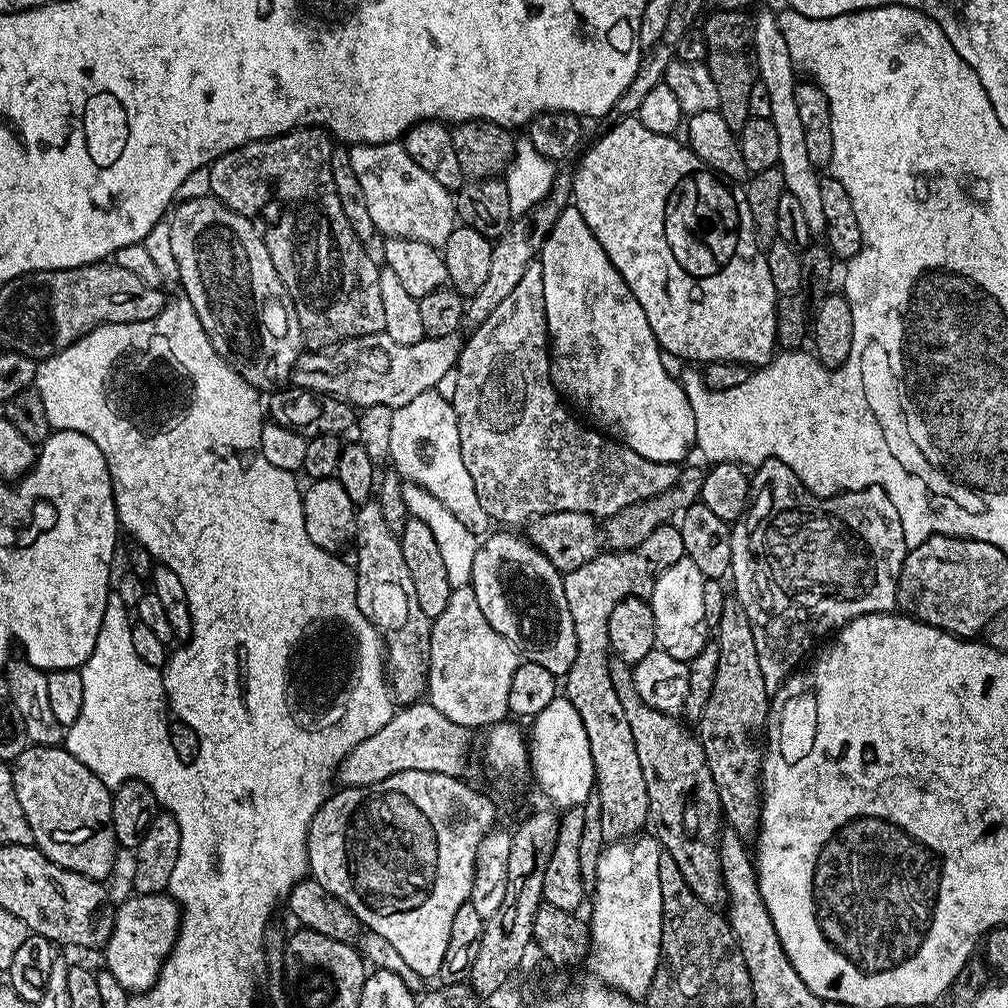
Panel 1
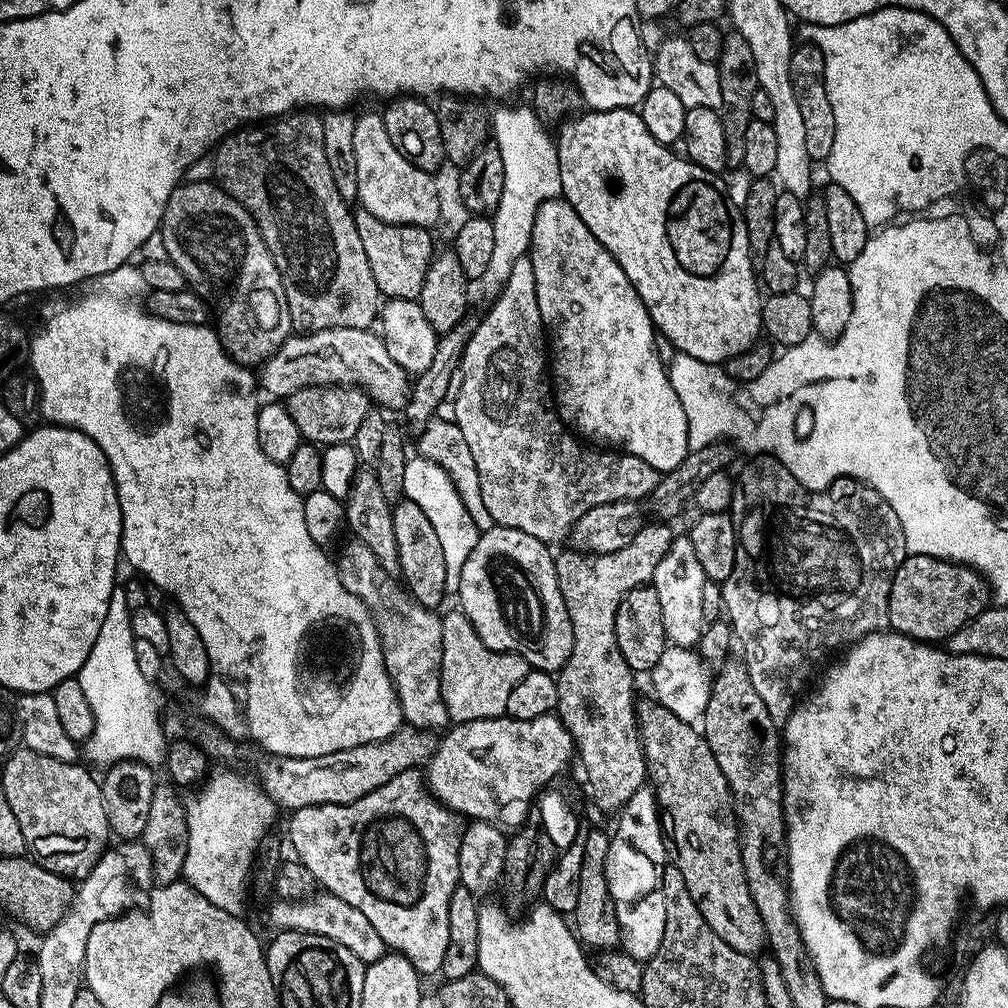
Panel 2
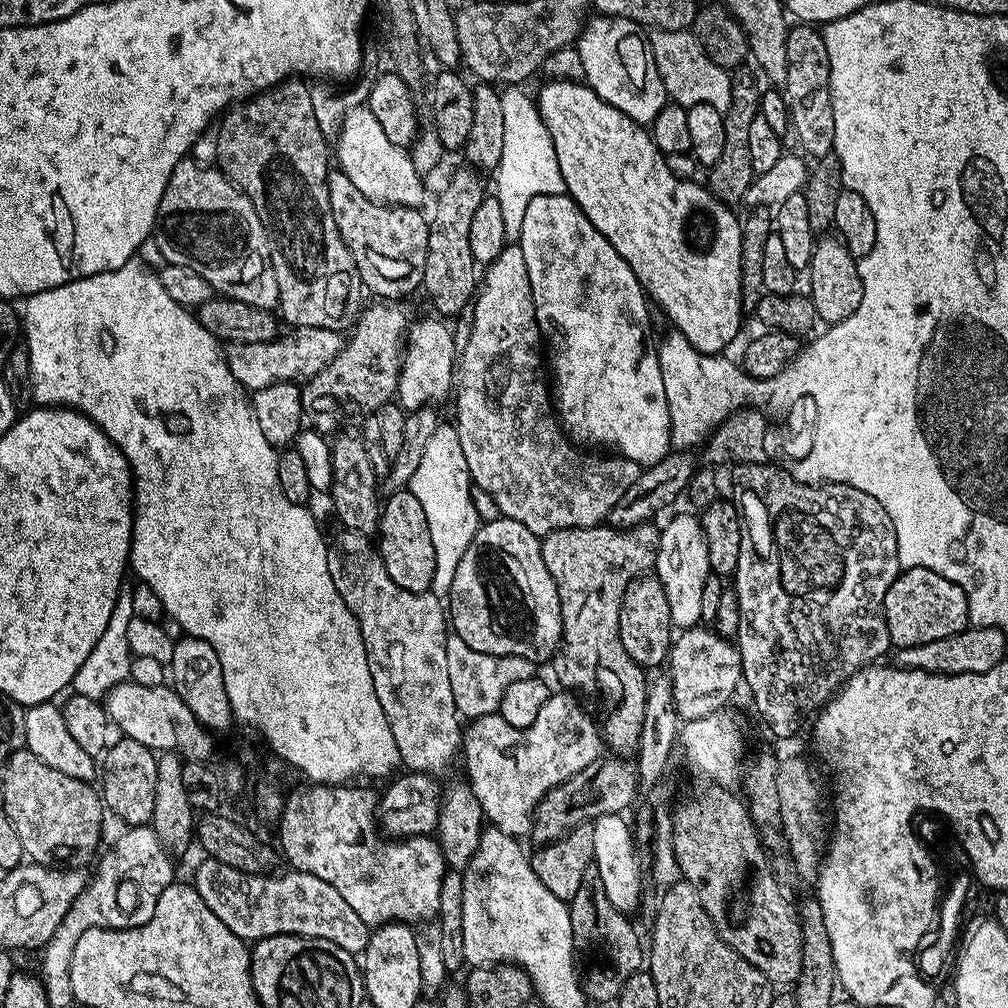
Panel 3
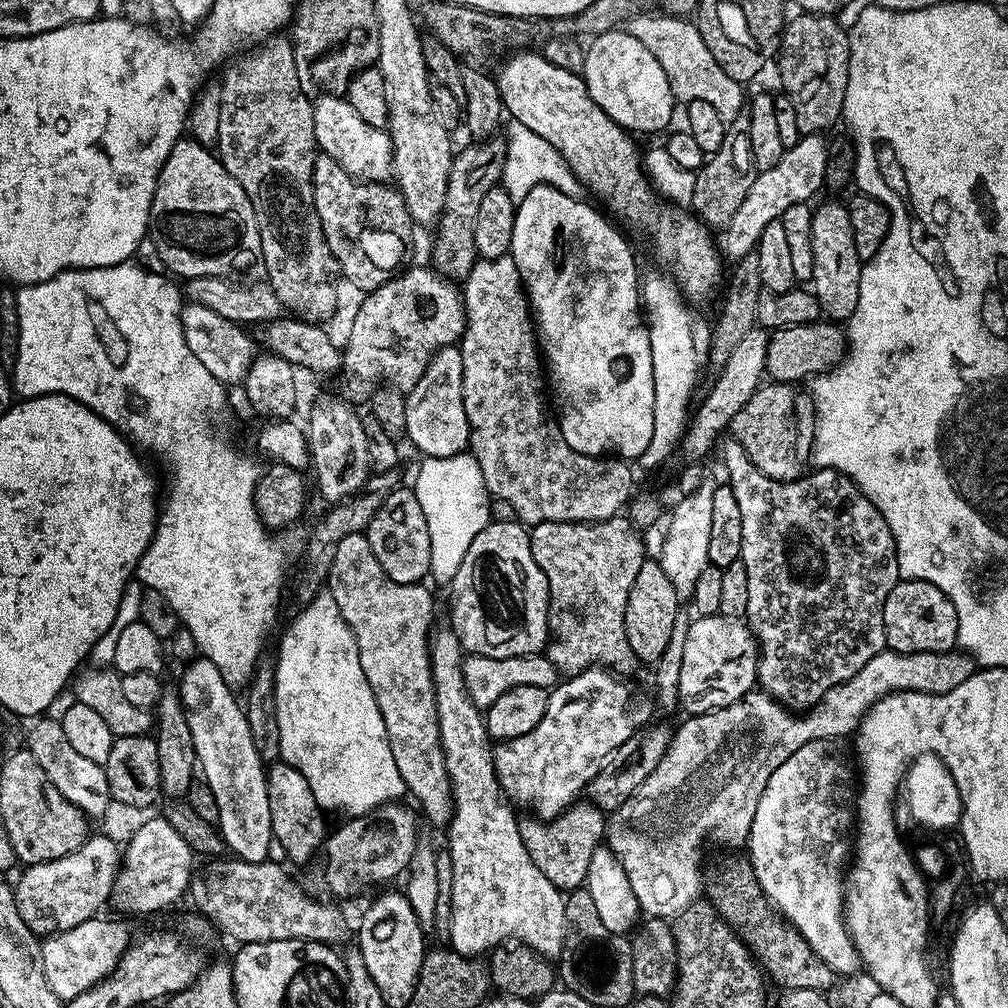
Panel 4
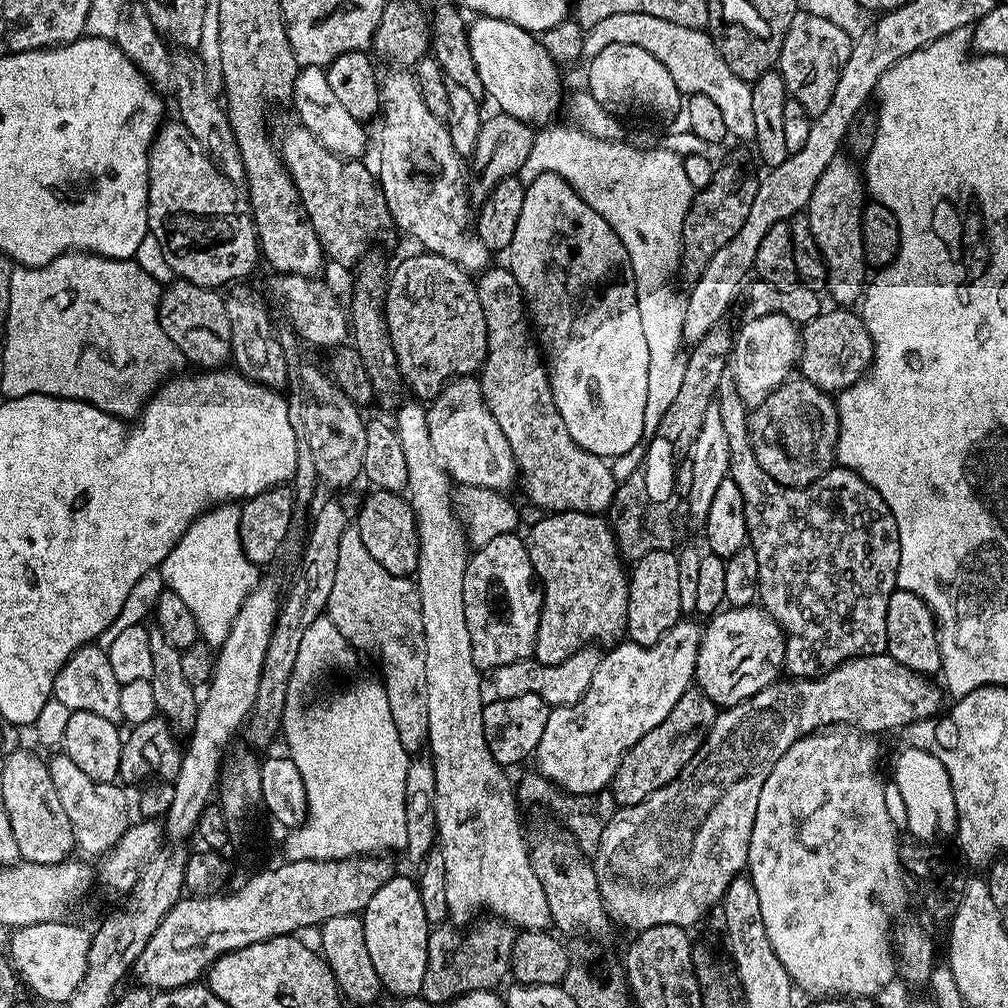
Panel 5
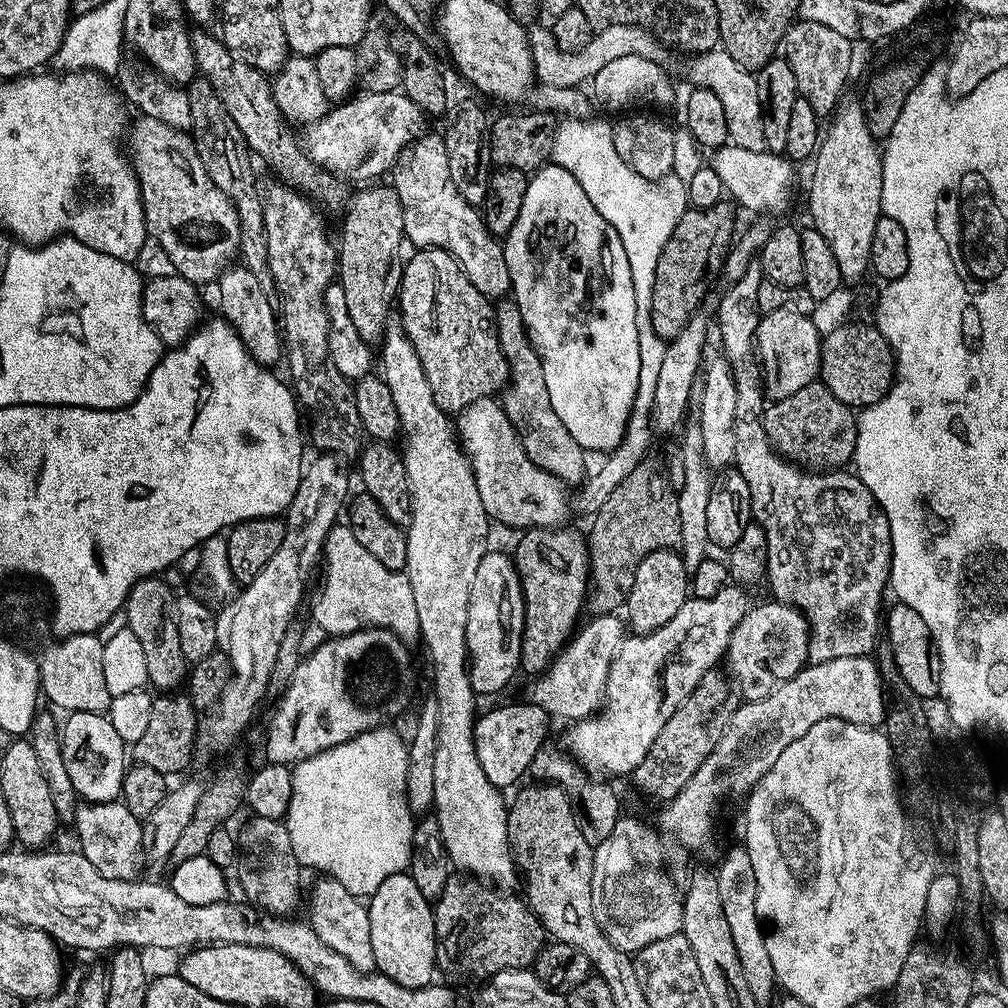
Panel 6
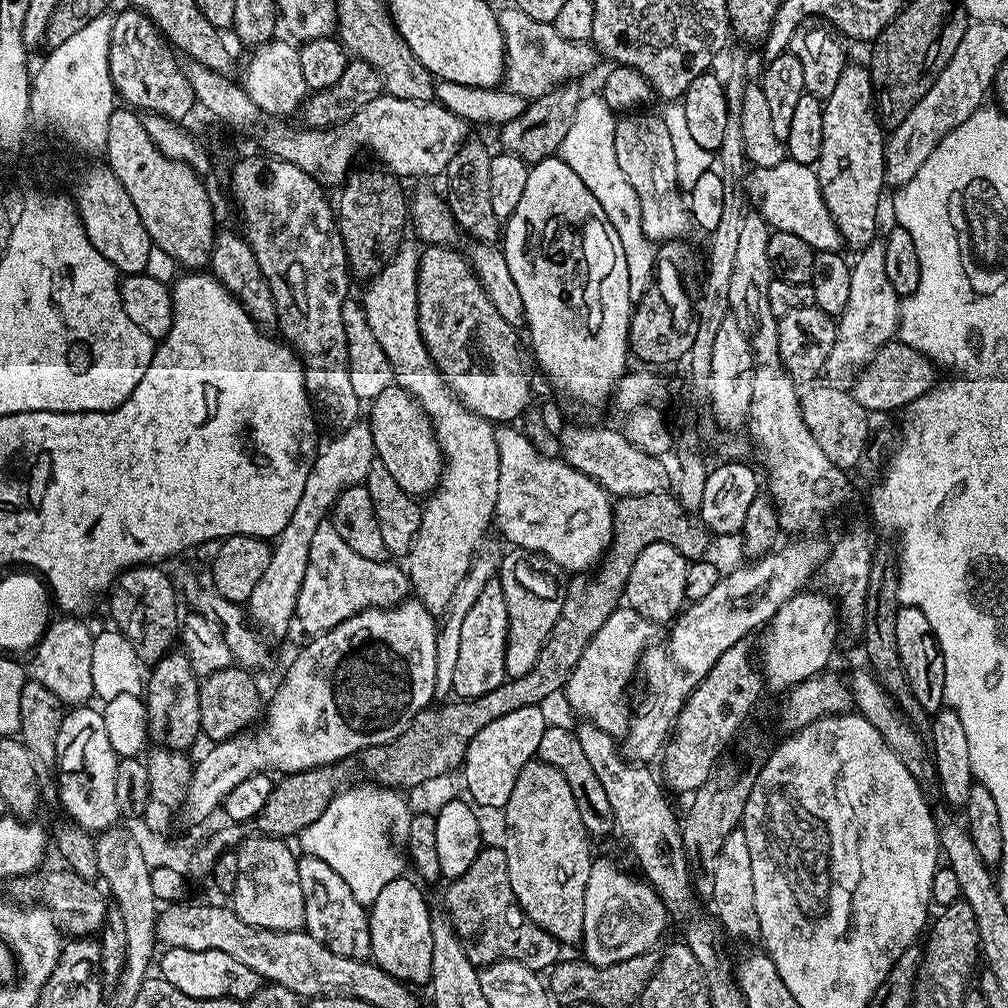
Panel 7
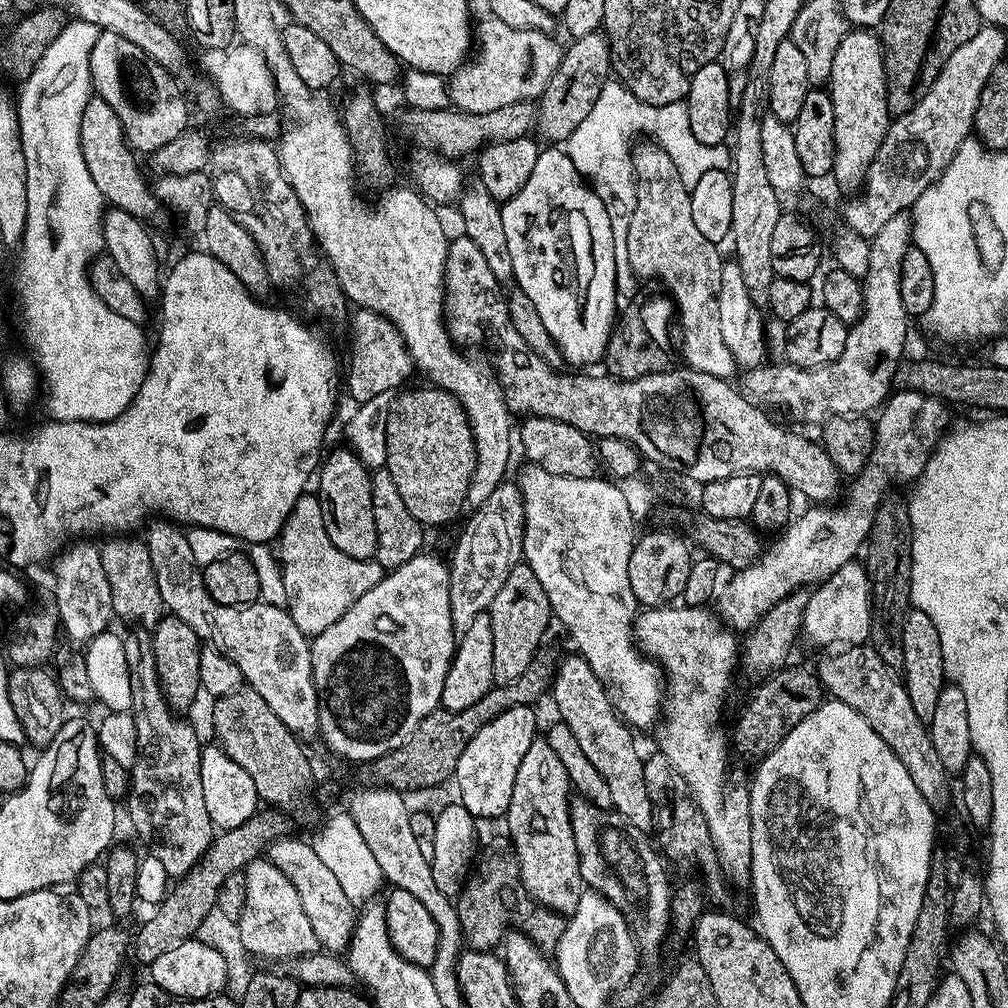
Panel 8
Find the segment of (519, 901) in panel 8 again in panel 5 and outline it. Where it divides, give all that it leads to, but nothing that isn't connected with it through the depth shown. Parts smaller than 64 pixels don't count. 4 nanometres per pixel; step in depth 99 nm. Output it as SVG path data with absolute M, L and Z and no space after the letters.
M499 918L481 919L467 931L448 922L433 927L428 934L426 978L422 978L420 996L426 1002L434 1002L439 1006L442 1002L450 1002L471 992L499 989L504 975L507 977L510 972L517 935L517 929L513 925Z

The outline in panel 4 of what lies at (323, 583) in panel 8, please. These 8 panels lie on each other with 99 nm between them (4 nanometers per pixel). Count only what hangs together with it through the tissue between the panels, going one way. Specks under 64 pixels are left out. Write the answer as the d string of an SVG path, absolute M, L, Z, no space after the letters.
M364 532L346 534L346 538L338 542L334 566L327 582L334 602L338 602L338 610L342 610L342 616L346 618L358 642L362 670L374 690L378 710L382 710L382 722L386 722L390 750L394 754L394 762L398 762L398 774L402 774L404 787L409 793L416 795L415 803L422 812L424 810L432 823L447 826L452 822L452 779L448 777L446 770L446 758L438 726L436 687L432 681L430 637L434 631L432 619L436 616L436 604L432 601L432 592L426 585L424 582L394 582L394 578L390 578L386 570L378 566L378 558L374 558L374 550L370 550L370 542Z

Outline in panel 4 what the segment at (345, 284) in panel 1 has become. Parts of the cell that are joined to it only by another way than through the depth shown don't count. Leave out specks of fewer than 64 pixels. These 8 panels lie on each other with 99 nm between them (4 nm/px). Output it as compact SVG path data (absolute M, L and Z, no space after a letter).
M273 34L266 42L249 47L245 52L248 52L245 56L237 55L223 69L224 84L219 85L222 119L218 122L215 147L226 170L235 178L238 186L246 190L246 198L250 198L254 206L262 238L262 268L265 273L268 271L267 283L272 285L281 305L288 307L289 304L297 317L309 322L328 322L324 320L331 316L333 319L338 308L338 269L314 206L312 175L318 149L314 134L313 101L302 90L302 82L298 82L298 66L287 35Z

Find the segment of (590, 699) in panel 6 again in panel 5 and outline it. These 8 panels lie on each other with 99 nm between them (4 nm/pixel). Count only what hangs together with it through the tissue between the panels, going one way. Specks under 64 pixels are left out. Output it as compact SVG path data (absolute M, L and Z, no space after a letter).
M589 646L578 650L570 658L560 664L540 664L536 659L529 658L510 662L501 668L491 669L492 693L498 700L518 698L518 694L538 694L549 706L573 704L586 694L590 686L590 678L594 678L594 670L598 670L602 652L599 647Z

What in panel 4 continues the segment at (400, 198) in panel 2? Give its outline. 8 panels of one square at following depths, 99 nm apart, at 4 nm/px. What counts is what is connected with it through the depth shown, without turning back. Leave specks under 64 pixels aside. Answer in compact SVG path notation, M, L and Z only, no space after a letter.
M324 94L313 103L314 134L317 149L323 155L334 158L342 170L346 170L357 180L384 182L392 176L392 140L387 131L362 122L358 110L350 106L347 98L336 94Z

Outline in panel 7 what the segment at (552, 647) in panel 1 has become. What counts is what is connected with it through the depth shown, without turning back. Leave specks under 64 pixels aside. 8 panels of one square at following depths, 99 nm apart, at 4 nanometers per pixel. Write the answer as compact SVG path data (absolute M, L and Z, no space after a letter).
M491 582L479 594L478 600L470 607L463 621L458 664L452 688L459 699L482 698L482 694L490 694L490 690L497 688L506 679L507 641L508 611L504 585L500 582Z

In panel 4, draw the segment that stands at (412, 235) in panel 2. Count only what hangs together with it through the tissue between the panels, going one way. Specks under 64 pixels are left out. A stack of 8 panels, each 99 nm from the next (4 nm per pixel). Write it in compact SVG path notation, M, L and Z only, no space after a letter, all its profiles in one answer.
M323 154L317 155L314 162L312 184L314 185L314 206L322 222L322 232L326 234L326 242L334 254L337 269L342 276L360 286L366 293L390 282L393 276L409 263L408 255L412 252L414 221L410 210L404 205L404 195L388 182L357 180L355 176L342 170L342 166L334 162L334 158Z

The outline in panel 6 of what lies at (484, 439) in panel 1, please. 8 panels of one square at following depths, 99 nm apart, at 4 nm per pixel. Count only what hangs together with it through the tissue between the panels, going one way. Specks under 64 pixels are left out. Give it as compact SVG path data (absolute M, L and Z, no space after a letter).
M511 298L501 299L495 305L494 315L498 342L508 363L508 382L502 392L502 407L506 418L510 418L526 454L530 454L530 462L554 474L554 478L564 484L583 485L589 471L588 464L584 461L586 453L578 446L578 442L574 442L574 438L570 438L570 430L562 426L558 414L554 414L554 405L551 404L550 394L546 390L546 377L542 374L542 362L530 342L516 301Z

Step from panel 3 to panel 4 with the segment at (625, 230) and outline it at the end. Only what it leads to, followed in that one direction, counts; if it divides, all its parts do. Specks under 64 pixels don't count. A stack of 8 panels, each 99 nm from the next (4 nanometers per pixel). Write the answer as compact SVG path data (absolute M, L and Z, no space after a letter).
M513 51L509 55L512 57L501 66L500 76L495 77L498 90L502 94L505 113L515 123L526 126L526 130L534 130L534 134L546 138L546 142L550 142L550 146L554 146L554 150L562 154L562 158L585 189L589 193L597 192L602 199L608 200L609 206L612 207L611 215L617 221L625 220L630 227L641 228L644 232L652 228L652 244L656 247L657 258L665 264L663 267L670 268L668 270L672 279L680 285L681 292L693 305L706 303L715 292L717 295L722 284L722 272L720 276L722 252L717 241L715 239L712 241L713 233L708 225L703 224L699 216L683 207L673 206L668 202L656 204L658 196L648 179L648 173L644 171L641 149L636 149L636 144L632 141L635 139L628 130L618 127L602 110L602 106L598 106L598 102L590 98L590 90L583 75L562 70L562 66L554 66L554 62L546 62L546 58L539 51L532 51Z

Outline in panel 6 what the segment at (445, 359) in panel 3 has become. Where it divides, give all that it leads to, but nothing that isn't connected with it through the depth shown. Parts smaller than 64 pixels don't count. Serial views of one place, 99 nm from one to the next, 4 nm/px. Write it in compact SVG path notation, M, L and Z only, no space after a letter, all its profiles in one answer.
M483 396L478 402L470 402L470 406L455 413L454 427L460 446L472 463L474 482L489 518L519 530L557 529L569 523L568 515L574 511L573 505L568 505L569 485L530 462L530 454L526 454L499 399Z

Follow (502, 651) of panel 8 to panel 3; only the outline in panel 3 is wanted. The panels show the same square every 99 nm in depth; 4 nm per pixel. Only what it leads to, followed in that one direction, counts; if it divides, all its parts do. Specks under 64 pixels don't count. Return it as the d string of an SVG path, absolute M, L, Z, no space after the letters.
M655 523L635 524L632 528L597 526L594 528L567 528L554 530L540 542L542 562L554 578L558 590L558 602L562 606L562 638L556 655L550 661L559 687L564 690L597 692L608 713L602 720L602 740L612 754L632 754L642 734L642 714L646 714L646 694L650 683L645 669L626 654L626 646L620 641L620 607L622 594L635 576L643 576L656 563L660 549L660 528Z

